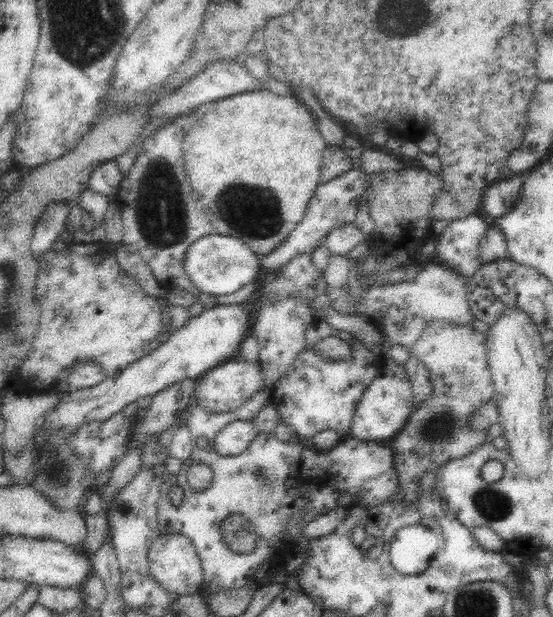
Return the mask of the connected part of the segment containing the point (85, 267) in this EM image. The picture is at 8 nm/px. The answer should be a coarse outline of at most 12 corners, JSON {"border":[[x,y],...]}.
{"border":[[103,242],[38,258],[41,319],[18,368],[65,394],[71,363],[111,376],[163,329]]}

